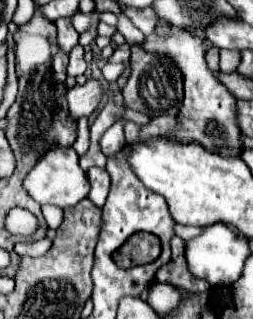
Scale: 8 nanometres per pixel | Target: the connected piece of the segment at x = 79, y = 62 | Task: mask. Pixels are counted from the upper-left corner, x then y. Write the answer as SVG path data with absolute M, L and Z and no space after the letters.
M77 44L77 46L71 50L71 54L69 54L69 66L67 66L67 74L69 74L69 76L81 76L81 74L85 72L87 62L83 60L83 54L85 54L85 50L83 50L81 44Z

